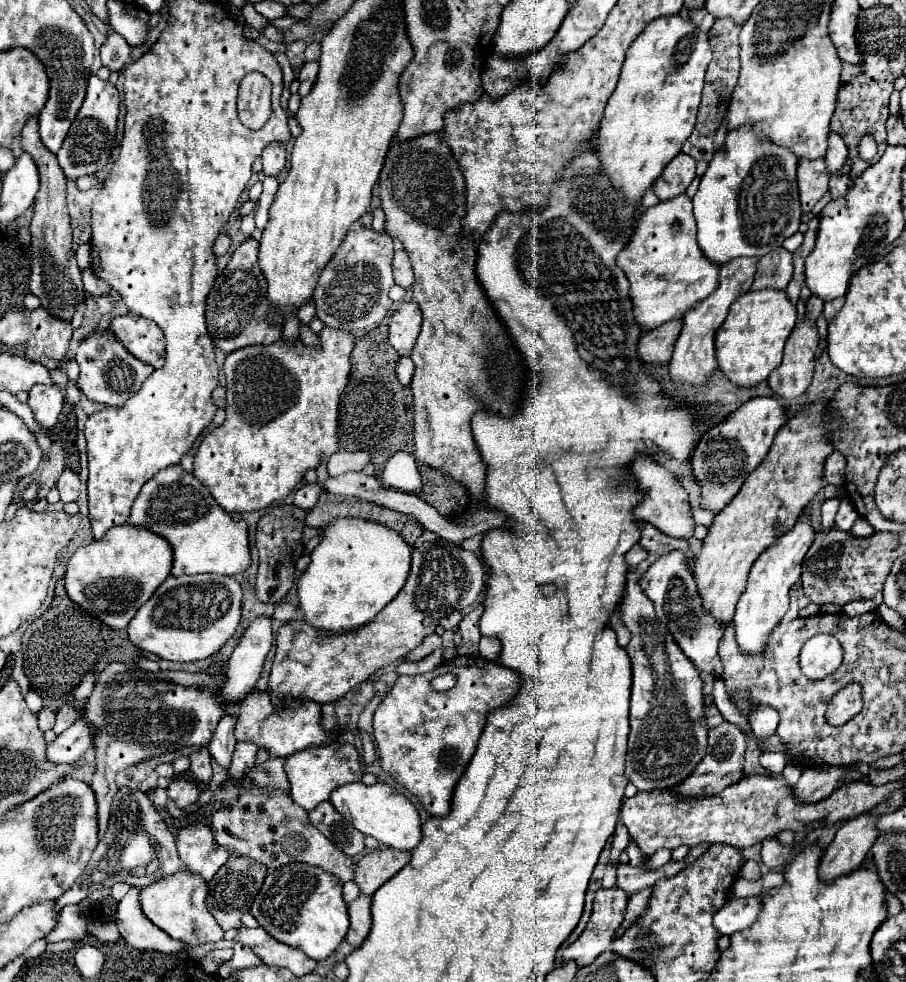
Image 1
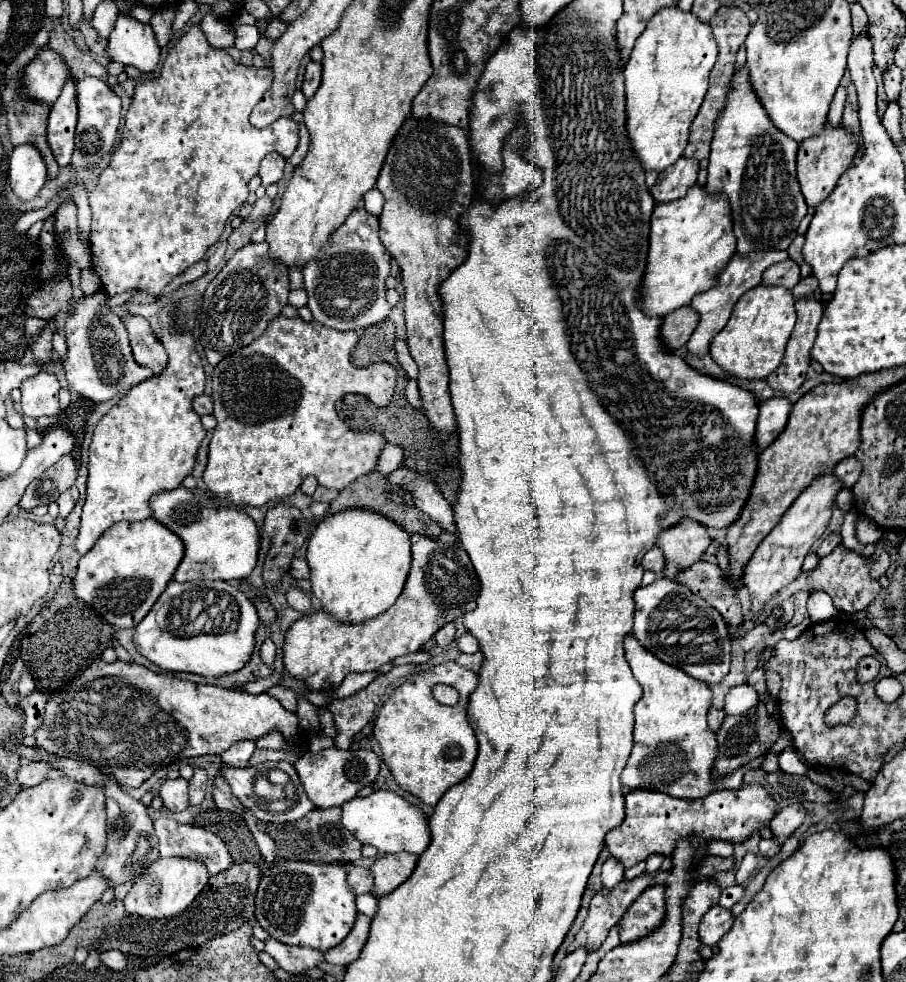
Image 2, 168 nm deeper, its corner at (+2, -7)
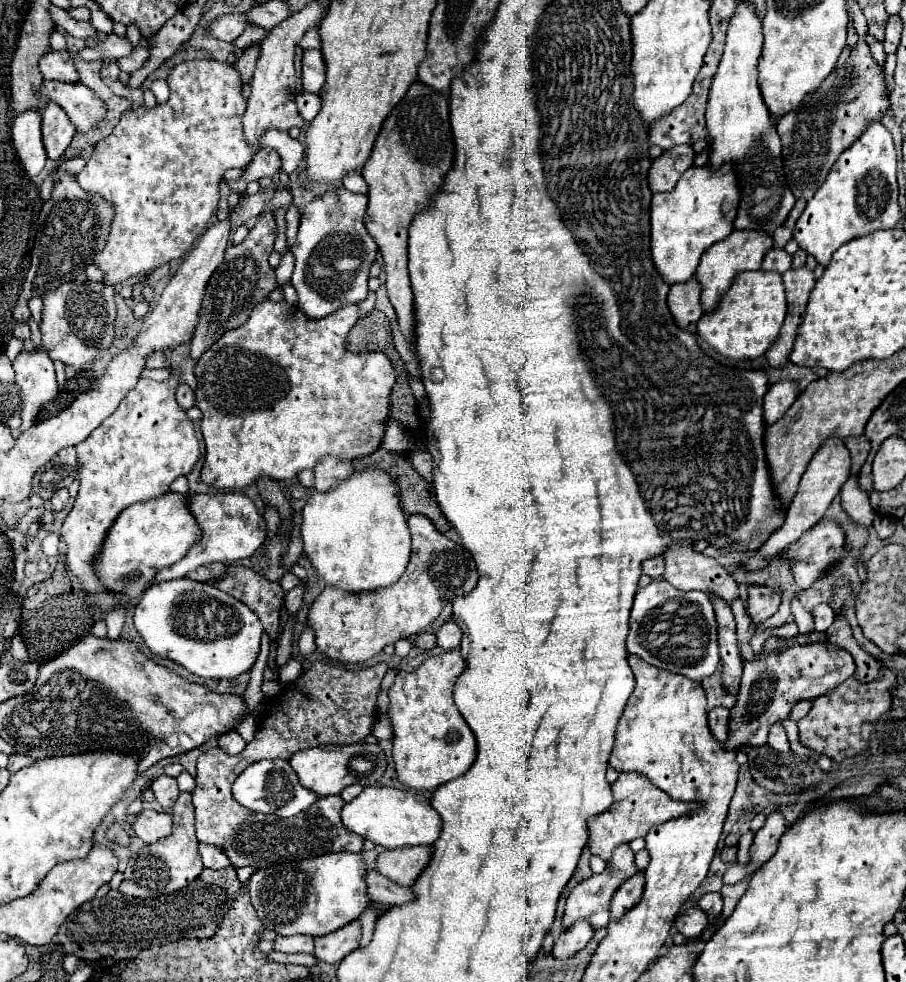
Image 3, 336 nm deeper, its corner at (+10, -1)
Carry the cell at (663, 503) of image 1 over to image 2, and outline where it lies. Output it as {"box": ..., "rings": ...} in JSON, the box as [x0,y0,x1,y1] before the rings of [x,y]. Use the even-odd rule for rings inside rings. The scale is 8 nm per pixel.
{"box":[656,518,712,578],"rings":[[[684,518],[678,524],[662,530],[656,546],[664,550],[664,558],[668,562],[664,576],[674,578],[678,570],[684,570],[692,562],[700,560],[710,542],[712,538],[708,536],[706,528],[692,518]]]}

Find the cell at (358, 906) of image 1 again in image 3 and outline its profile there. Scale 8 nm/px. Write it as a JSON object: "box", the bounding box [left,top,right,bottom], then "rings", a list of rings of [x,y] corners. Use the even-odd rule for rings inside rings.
{"box":[314,920,360,964],"rings":[[[354,920],[332,934],[318,936],[314,940],[314,956],[322,962],[338,964],[342,962],[344,956],[348,956],[358,948],[358,942],[360,942],[360,920]]]}

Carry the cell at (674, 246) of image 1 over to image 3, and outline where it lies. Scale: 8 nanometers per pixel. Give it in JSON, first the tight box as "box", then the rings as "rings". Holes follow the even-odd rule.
{"box":[650,164,740,284],"rings":[[[732,164],[718,170],[704,166],[688,168],[674,190],[654,194],[650,208],[652,224],[652,260],[660,276],[668,284],[690,280],[698,268],[702,252],[718,240],[724,240],[734,230],[734,218],[740,204],[738,176]]]}

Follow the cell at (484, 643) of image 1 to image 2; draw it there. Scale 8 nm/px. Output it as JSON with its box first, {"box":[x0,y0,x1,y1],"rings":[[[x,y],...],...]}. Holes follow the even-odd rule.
{"box":[458,634,480,654],"rings":[[[464,634],[458,638],[458,648],[466,654],[474,654],[474,652],[480,652],[480,642],[472,634]]]}

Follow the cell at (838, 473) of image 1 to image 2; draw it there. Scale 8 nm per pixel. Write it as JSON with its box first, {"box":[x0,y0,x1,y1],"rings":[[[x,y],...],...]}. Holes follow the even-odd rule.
{"box":[832,456,860,488],"rings":[[[854,456],[844,458],[842,462],[836,464],[836,468],[834,468],[832,474],[840,480],[842,488],[852,488],[854,482],[858,480],[858,476],[860,476],[860,462],[856,462]]]}

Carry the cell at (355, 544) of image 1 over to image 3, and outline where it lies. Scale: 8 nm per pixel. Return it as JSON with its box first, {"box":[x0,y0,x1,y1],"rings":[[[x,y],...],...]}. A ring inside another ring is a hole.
{"box":[302,468,412,592],"rings":[[[380,468],[354,470],[336,488],[330,488],[328,492],[314,490],[306,500],[302,516],[304,552],[324,584],[346,592],[370,592],[394,584],[404,574],[410,560],[412,538],[406,524],[406,514],[400,506],[400,488],[388,472]]]}

